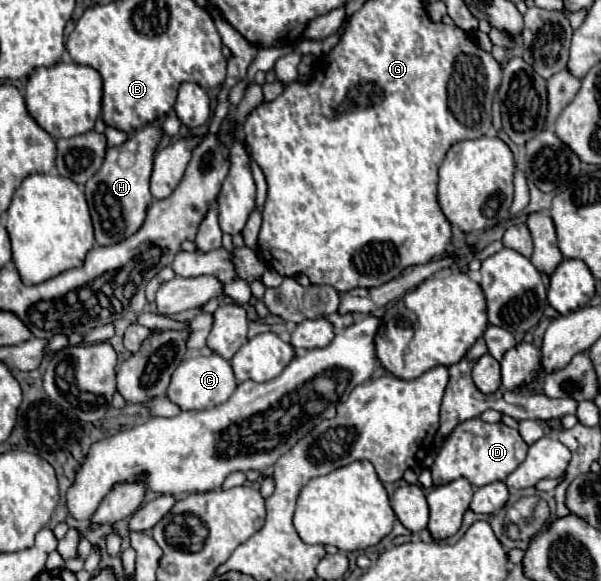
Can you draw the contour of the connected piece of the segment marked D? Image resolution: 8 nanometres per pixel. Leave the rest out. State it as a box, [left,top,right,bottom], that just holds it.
[431,419,527,487]

